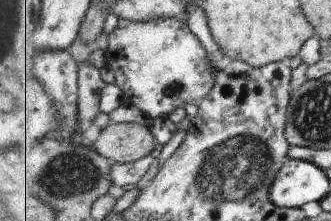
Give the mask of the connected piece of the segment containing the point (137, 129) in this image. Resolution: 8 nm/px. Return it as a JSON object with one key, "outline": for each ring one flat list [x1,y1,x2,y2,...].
{"outline":[[110,121,94,137,94,148,115,164,129,164,151,155,158,143,150,125,139,123,115,124]]}

